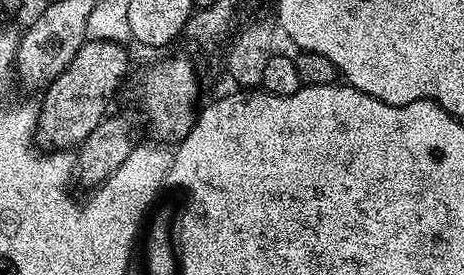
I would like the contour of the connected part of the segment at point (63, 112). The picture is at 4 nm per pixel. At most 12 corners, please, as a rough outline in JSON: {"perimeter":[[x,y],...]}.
{"perimeter":[[88,39],[38,101],[35,142],[75,150],[108,115],[127,52]]}

